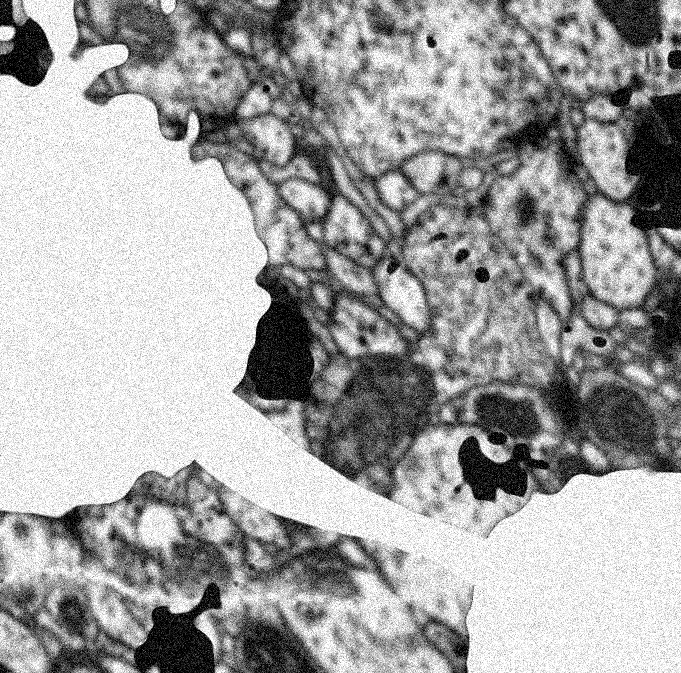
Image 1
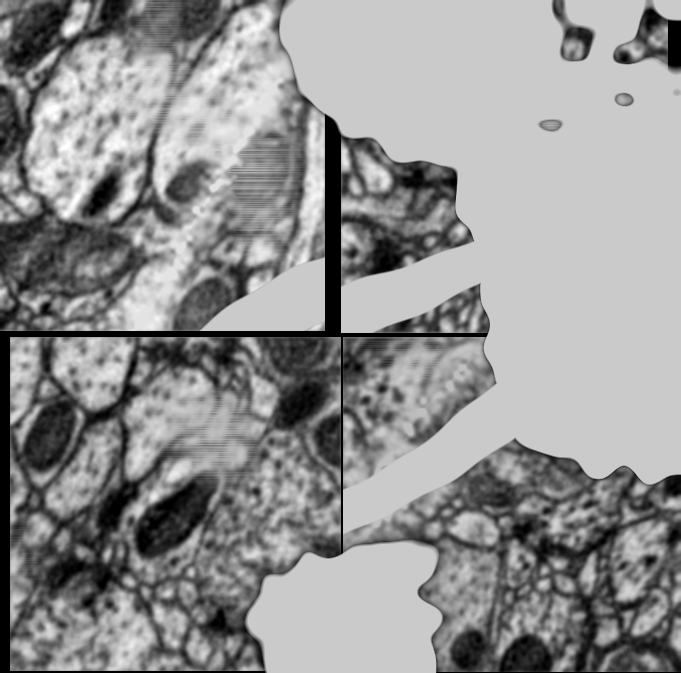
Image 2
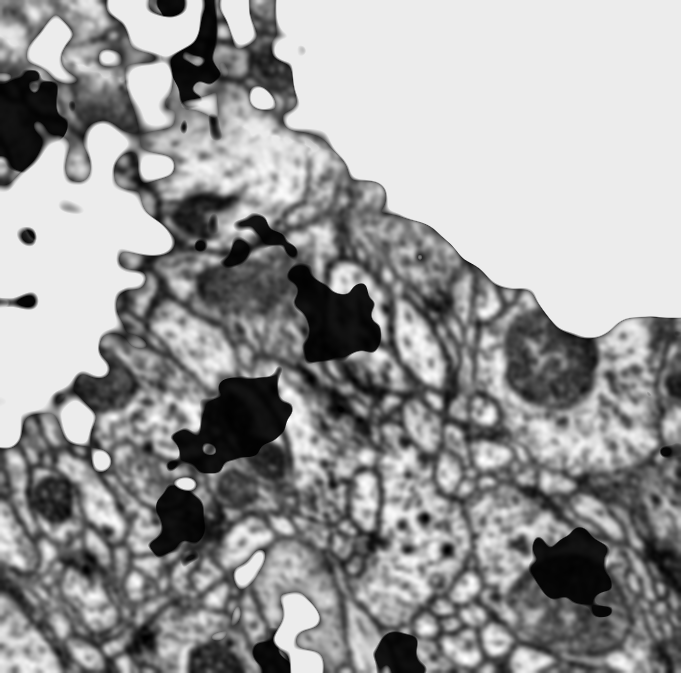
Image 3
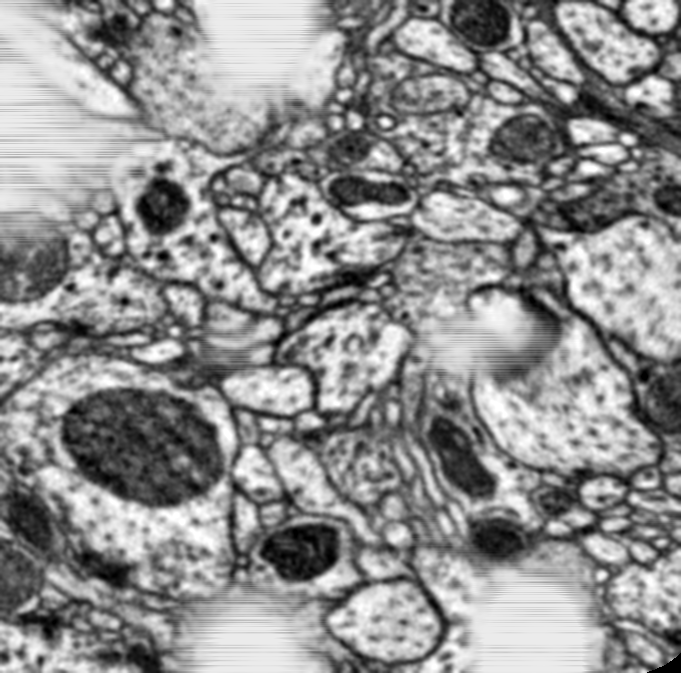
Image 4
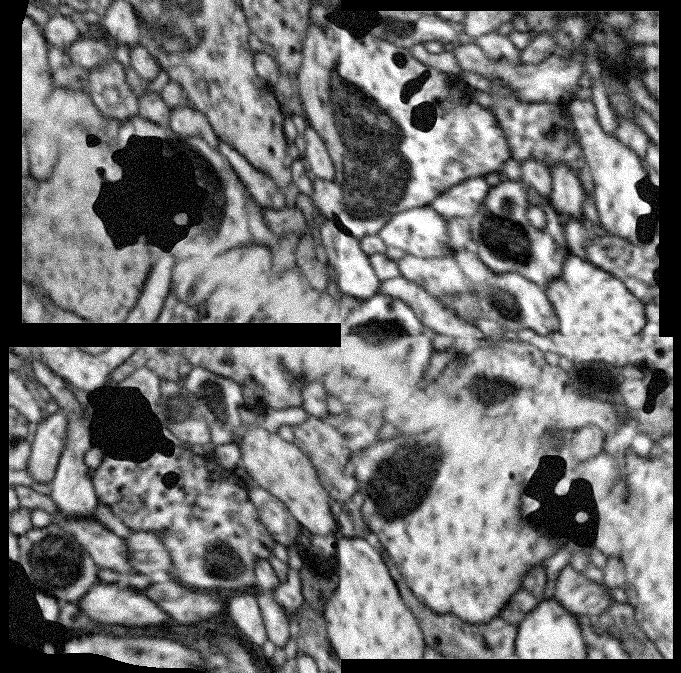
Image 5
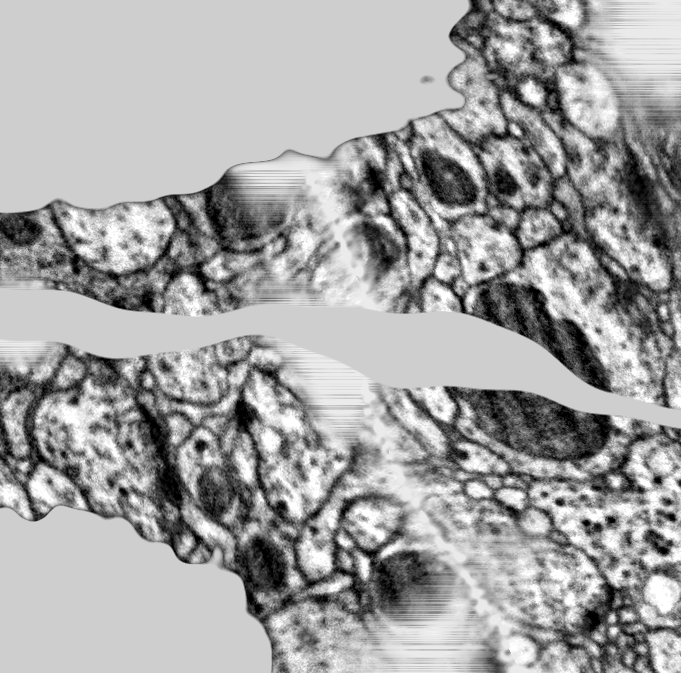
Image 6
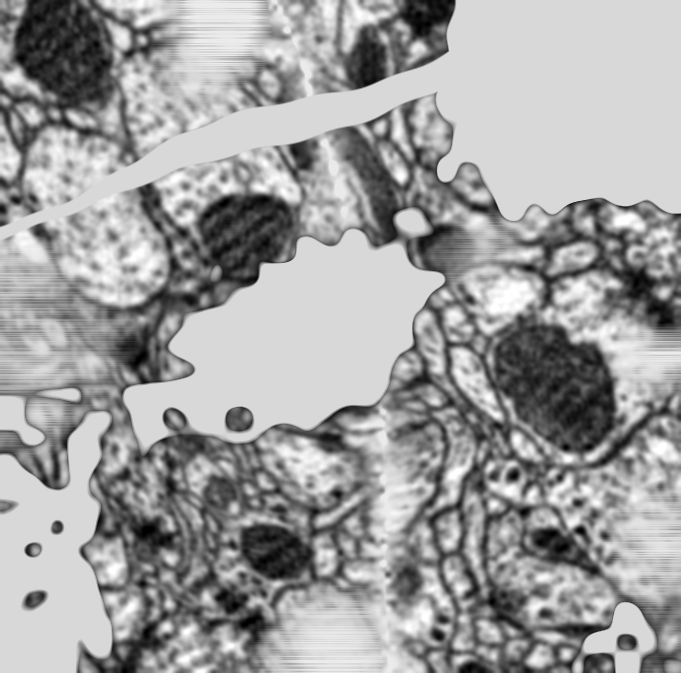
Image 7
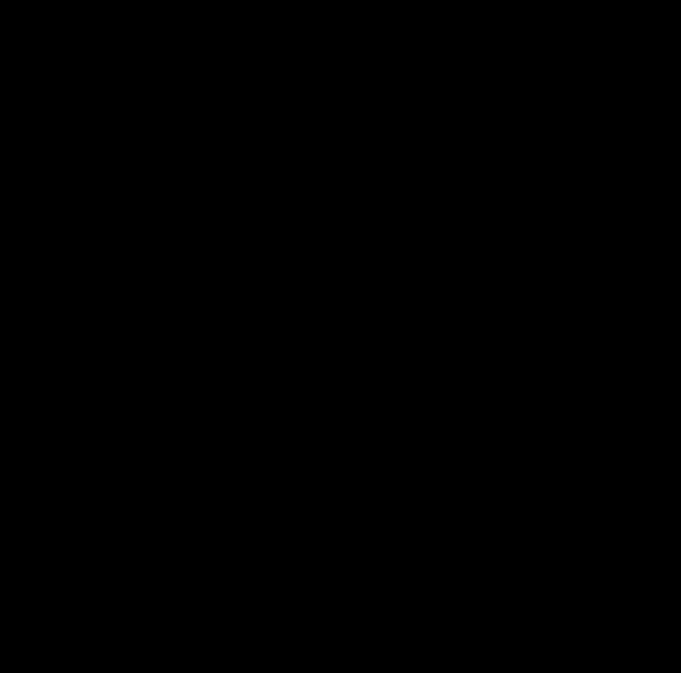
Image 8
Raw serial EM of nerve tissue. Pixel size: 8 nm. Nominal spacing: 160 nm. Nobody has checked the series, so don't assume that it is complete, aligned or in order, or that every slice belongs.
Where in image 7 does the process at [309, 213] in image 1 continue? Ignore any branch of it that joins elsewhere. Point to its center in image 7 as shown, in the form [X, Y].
[450, 529]

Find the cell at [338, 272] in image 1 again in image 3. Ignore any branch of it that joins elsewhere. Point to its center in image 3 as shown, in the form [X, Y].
[427, 429]

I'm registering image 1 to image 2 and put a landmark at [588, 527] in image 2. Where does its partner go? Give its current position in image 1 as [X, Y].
[91, 513]

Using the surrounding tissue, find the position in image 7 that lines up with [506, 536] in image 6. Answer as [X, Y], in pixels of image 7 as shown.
[519, 544]

